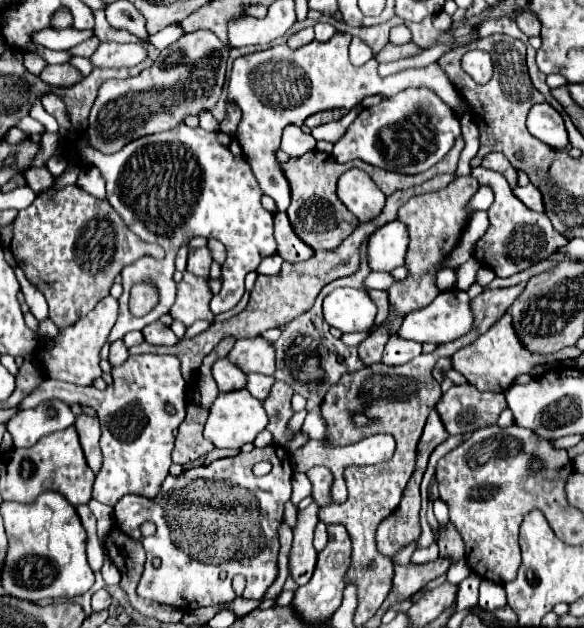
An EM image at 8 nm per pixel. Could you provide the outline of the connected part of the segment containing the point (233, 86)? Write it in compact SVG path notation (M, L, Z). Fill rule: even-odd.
M338 32L330 42L314 40L298 50L280 44L234 60L232 74L228 80L228 102L234 102L234 106L238 106L242 112L236 140L240 142L244 158L246 162L250 162L250 168L254 170L254 178L258 178L262 192L276 202L276 212L284 212L290 204L290 186L274 156L274 152L280 148L280 136L286 126L302 126L302 122L316 112L332 108L350 110L358 106L366 96L380 94L386 98L412 86L426 86L430 90L436 90L436 94L444 102L448 102L458 114L460 110L462 114L466 112L460 102L458 90L454 90L454 84L448 80L438 62L424 68L408 68L388 78L380 78L376 72L378 64L374 60L358 68L350 64L350 40L352 34Z

